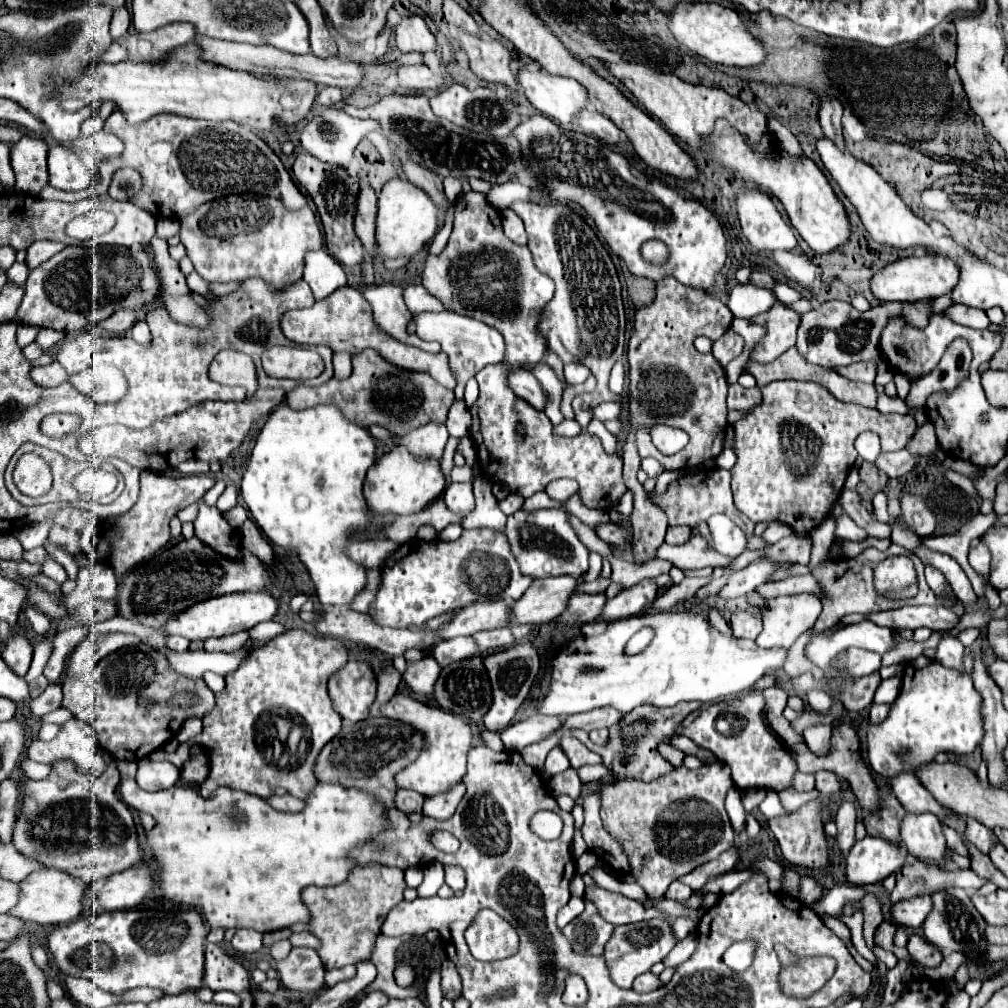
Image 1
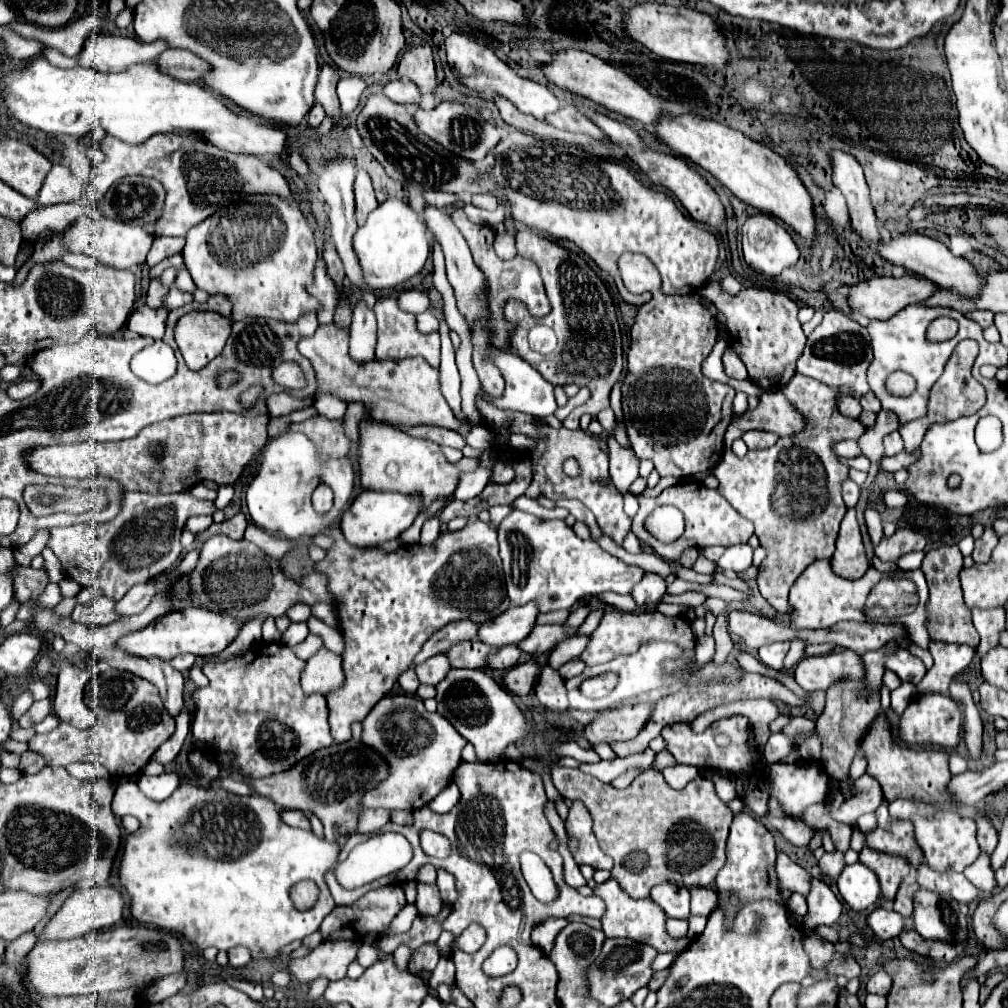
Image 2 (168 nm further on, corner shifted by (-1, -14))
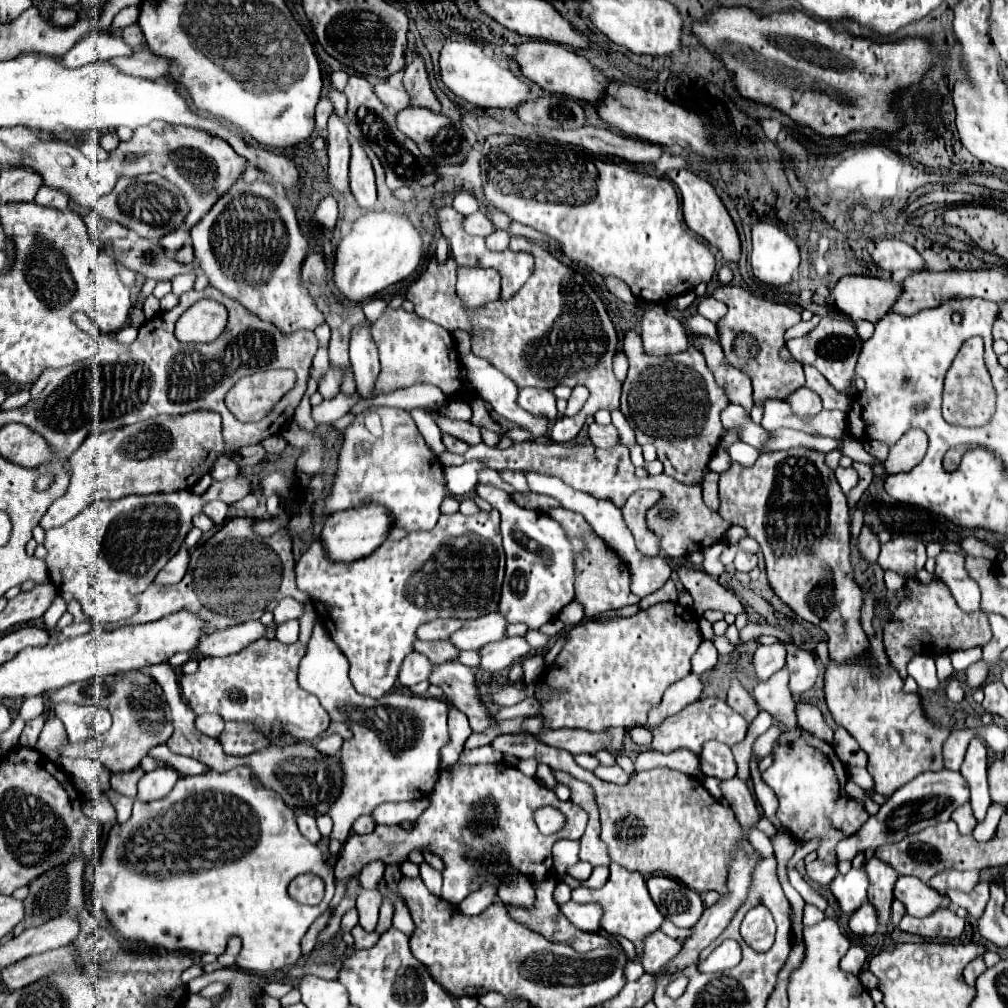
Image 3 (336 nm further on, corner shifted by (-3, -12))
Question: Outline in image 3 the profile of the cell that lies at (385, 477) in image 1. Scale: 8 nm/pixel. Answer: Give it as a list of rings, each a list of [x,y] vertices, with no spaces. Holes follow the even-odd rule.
[[[365,503],[347,511],[337,511],[331,513],[325,519],[325,527],[321,531],[321,539],[325,545],[327,555],[333,561],[353,561],[353,559],[361,559],[367,557],[369,553],[373,553],[389,535],[389,531],[393,529],[395,521],[389,513],[389,509],[385,509],[383,505],[377,503]]]

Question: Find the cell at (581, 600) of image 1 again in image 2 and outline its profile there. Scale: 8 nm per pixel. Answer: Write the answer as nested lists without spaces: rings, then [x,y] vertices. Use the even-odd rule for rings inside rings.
[[[539,625],[533,627],[531,633],[519,641],[519,649],[527,655],[541,655],[553,649],[553,645],[565,637],[571,637],[575,633],[575,629],[563,629],[561,625]]]

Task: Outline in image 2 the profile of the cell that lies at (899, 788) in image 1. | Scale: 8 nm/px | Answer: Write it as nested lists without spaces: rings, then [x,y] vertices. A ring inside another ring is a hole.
[[[941,811],[939,815],[933,815],[933,817],[915,817],[913,825],[915,825],[915,837],[917,837],[917,841],[925,853],[925,861],[929,863],[931,869],[961,873],[961,871],[965,871],[965,867],[975,863],[977,827],[975,827],[973,819],[959,817],[957,813],[951,813],[951,811]]]

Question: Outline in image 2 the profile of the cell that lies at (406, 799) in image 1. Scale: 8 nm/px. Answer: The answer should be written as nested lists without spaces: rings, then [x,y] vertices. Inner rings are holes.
[[[365,809],[359,815],[357,833],[377,833],[389,821],[387,809]]]

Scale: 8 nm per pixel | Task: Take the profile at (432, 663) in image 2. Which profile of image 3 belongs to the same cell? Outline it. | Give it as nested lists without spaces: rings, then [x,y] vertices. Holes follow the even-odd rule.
[[[411,653],[401,665],[399,681],[403,685],[413,685],[413,683],[419,683],[419,681],[427,681],[431,671],[433,671],[433,663],[425,655]]]

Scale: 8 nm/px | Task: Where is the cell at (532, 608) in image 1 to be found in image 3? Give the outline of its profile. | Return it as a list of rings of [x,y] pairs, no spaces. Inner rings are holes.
[[[489,613],[485,617],[465,621],[463,629],[453,633],[449,641],[453,641],[453,645],[457,645],[457,649],[461,649],[461,651],[463,649],[481,649],[487,643],[501,641],[507,635],[507,625],[509,625],[509,621],[505,621],[505,617],[501,617],[501,613]]]

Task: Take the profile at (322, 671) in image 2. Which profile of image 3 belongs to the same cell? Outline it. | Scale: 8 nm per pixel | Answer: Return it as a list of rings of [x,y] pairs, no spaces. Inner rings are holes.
[[[317,621],[311,641],[307,645],[307,653],[299,665],[299,685],[311,687],[311,693],[319,697],[321,705],[331,715],[331,721],[347,721],[349,729],[353,731],[353,739],[345,741],[341,747],[341,765],[343,765],[343,775],[345,775],[343,789],[337,801],[333,803],[333,809],[329,809],[329,815],[333,819],[331,839],[337,839],[341,843],[349,837],[349,831],[355,819],[365,813],[371,813],[377,805],[389,803],[389,801],[397,803],[397,801],[429,797],[441,773],[441,749],[451,741],[449,729],[447,729],[449,707],[445,701],[425,697],[425,695],[403,695],[403,693],[387,693],[381,699],[371,699],[371,697],[359,695],[353,689],[347,671],[349,671],[347,657],[337,649],[329,633]]]

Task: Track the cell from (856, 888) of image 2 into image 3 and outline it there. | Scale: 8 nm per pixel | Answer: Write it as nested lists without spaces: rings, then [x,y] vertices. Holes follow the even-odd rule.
[[[851,867],[847,875],[839,873],[831,883],[831,891],[845,913],[855,913],[867,901],[867,887],[869,879],[865,869],[855,869],[855,867]]]

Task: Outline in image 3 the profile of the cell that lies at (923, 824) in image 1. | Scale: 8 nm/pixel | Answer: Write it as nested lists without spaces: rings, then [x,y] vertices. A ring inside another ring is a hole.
[[[979,879],[977,885],[973,887],[973,891],[969,891],[969,893],[961,893],[959,889],[949,889],[947,897],[951,899],[951,903],[955,903],[959,907],[965,907],[969,911],[969,915],[979,919],[987,901],[989,901],[989,881]]]

